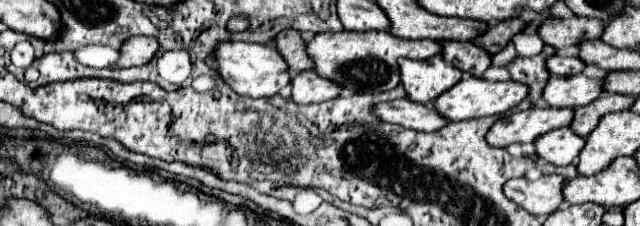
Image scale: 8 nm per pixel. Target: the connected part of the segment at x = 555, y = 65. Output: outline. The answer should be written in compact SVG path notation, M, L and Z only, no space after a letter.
M553 54L551 58L547 58L547 70L555 76L569 76L569 74L579 74L583 72L585 64L579 60L579 58L563 58L563 56L557 56Z

